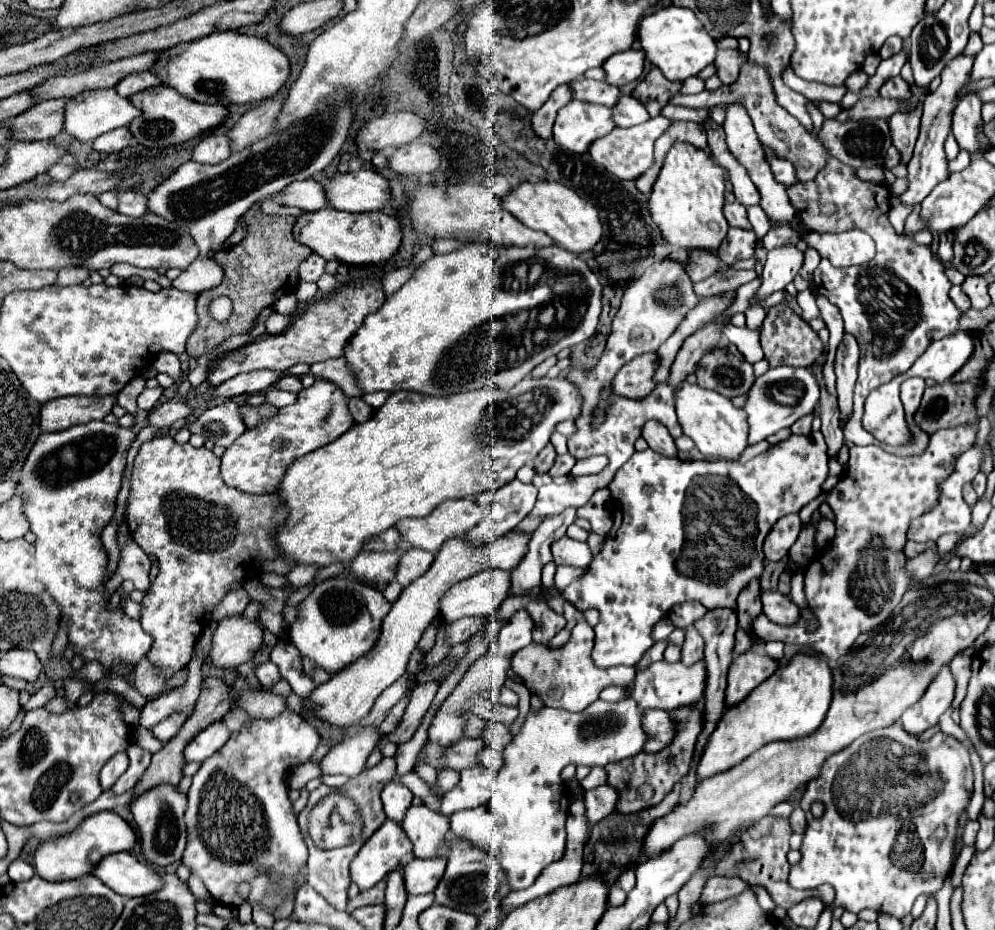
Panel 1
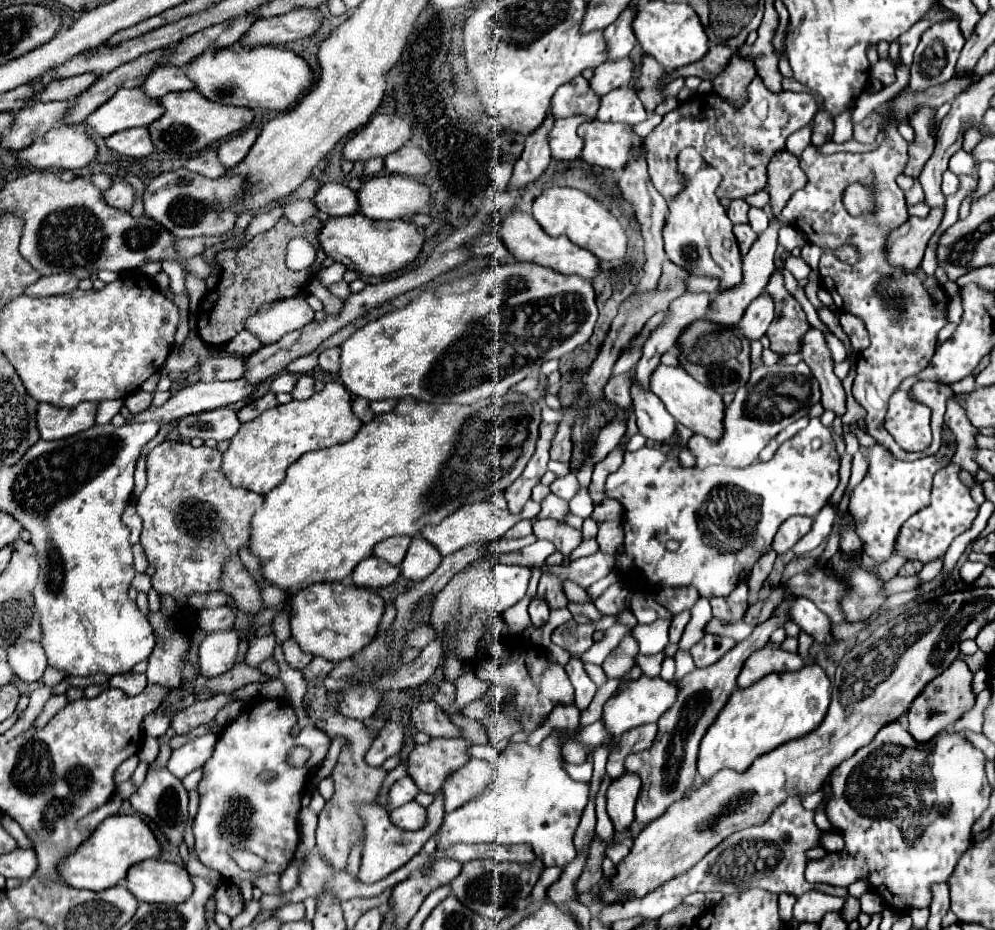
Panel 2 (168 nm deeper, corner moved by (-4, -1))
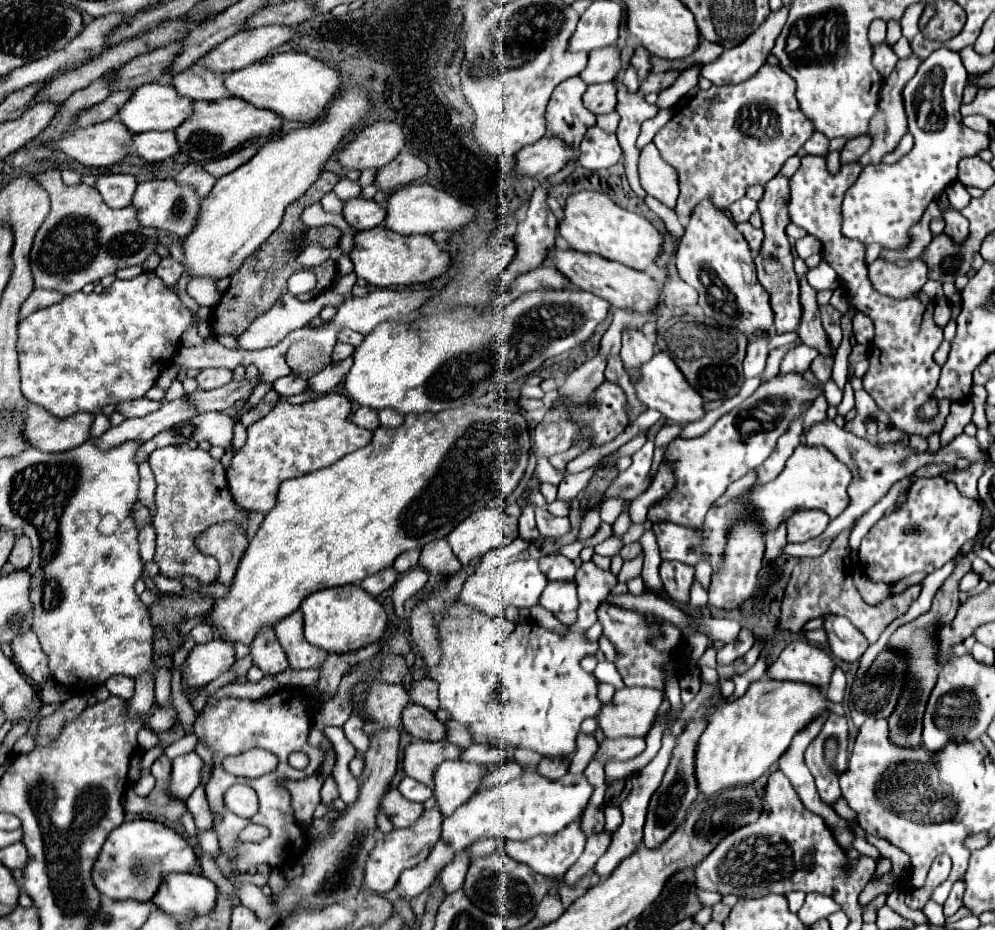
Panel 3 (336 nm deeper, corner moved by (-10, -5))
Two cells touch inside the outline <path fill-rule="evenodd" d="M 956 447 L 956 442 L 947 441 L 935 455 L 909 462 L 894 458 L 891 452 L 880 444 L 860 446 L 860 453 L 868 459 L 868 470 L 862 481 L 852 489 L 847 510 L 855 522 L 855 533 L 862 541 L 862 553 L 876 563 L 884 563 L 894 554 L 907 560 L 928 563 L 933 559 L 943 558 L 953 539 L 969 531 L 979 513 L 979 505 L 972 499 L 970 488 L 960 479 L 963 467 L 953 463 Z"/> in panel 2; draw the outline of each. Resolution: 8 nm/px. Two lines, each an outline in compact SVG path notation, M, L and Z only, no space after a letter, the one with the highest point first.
M945 442L935 455L914 461L894 458L883 445L860 446L860 453L868 459L866 476L852 489L847 510L855 522L855 533L862 541L862 553L876 563L888 561L897 549L897 538L905 521L931 503L934 475L953 462L956 442Z
M951 462L944 469L936 472L933 478L931 503L905 521L897 538L895 554L907 560L928 563L933 559L943 558L953 539L969 531L979 513L979 505L972 499L970 488L962 483L961 465Z

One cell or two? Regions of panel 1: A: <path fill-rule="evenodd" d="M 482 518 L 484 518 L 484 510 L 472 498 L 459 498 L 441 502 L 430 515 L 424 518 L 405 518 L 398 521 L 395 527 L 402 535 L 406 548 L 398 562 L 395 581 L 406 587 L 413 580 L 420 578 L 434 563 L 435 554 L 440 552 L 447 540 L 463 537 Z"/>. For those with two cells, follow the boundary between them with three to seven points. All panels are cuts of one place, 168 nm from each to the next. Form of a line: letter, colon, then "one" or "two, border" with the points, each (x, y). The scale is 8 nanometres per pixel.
A: two, border (406, 546), (410, 545), (426, 549), (434, 555)

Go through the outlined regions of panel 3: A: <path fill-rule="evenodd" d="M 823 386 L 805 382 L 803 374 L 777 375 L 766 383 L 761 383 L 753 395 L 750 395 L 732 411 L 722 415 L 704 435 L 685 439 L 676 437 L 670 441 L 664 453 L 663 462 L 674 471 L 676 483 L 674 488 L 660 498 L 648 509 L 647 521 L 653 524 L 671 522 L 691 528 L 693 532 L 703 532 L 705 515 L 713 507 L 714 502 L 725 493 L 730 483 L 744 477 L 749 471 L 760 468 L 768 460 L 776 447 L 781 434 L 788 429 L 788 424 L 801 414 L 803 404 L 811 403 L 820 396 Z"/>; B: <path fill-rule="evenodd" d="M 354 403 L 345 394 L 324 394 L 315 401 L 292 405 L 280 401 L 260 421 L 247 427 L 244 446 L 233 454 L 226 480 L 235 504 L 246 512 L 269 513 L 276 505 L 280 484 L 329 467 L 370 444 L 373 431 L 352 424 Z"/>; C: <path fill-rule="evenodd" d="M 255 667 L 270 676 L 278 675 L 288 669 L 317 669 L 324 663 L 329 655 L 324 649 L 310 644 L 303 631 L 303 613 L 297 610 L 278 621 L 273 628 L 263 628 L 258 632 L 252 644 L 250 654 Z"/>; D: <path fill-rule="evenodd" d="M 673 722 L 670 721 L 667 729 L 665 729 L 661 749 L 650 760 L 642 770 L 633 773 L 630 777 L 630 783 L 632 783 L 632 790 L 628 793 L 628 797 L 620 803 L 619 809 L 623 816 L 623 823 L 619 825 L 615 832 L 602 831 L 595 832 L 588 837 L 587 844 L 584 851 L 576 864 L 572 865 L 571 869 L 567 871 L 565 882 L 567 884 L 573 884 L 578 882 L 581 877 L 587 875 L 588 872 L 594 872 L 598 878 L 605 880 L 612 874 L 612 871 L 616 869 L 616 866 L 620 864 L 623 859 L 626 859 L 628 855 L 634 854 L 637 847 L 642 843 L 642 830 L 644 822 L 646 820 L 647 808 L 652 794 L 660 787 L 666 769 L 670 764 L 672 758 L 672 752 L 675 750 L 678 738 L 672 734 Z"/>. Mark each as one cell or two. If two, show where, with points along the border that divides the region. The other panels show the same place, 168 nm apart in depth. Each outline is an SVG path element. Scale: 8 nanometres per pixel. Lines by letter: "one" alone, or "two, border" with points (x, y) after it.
A: one
B: one
C: two, border (273, 628), (276, 639), (285, 652), (289, 666)
D: two, border (613, 832), (609, 845), (595, 862), (592, 868), (593, 871)

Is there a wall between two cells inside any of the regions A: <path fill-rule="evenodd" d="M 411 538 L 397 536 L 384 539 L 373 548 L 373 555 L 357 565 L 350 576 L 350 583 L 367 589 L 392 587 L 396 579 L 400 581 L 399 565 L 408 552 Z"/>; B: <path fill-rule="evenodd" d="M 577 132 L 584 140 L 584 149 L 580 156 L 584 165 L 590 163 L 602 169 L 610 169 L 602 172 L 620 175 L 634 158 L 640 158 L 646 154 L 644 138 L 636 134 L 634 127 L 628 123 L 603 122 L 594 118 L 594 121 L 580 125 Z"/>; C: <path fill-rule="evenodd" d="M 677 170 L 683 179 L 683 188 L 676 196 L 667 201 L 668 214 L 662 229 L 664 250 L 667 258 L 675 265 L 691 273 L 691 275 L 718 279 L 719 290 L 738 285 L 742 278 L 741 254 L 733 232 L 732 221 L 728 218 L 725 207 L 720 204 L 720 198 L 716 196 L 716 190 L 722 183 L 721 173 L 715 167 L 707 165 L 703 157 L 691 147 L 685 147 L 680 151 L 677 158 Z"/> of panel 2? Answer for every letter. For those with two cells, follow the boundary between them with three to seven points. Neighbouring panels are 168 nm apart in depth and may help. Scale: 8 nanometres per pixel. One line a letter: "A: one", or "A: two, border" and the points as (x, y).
A: two, border (373, 555), (386, 560), (398, 566)
B: one
C: one

